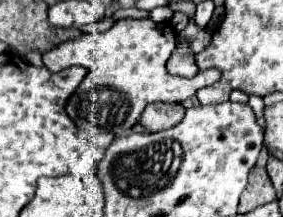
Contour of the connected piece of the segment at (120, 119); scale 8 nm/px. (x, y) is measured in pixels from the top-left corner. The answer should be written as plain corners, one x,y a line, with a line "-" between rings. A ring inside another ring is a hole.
125,18
117,20
105,32
87,32
59,44
55,50
43,54
43,64
51,72
61,72
69,66
85,66
89,72
81,82
81,98
71,98
67,102
67,114
81,130
125,136
147,104
181,104
195,96
199,88
219,80
221,74
215,68
199,72
195,78
169,76
165,64
173,50
175,30
171,24
155,24
151,18

